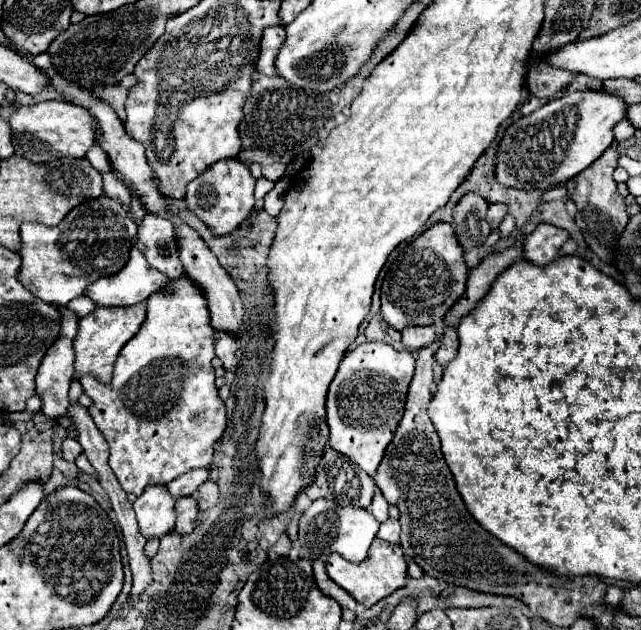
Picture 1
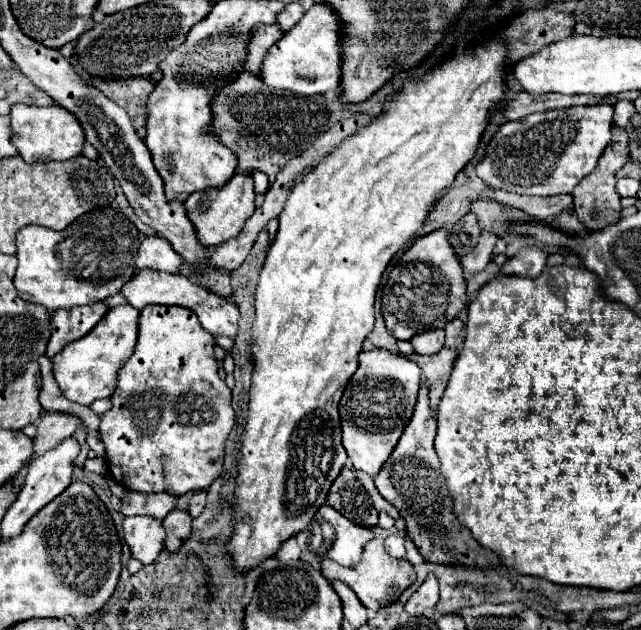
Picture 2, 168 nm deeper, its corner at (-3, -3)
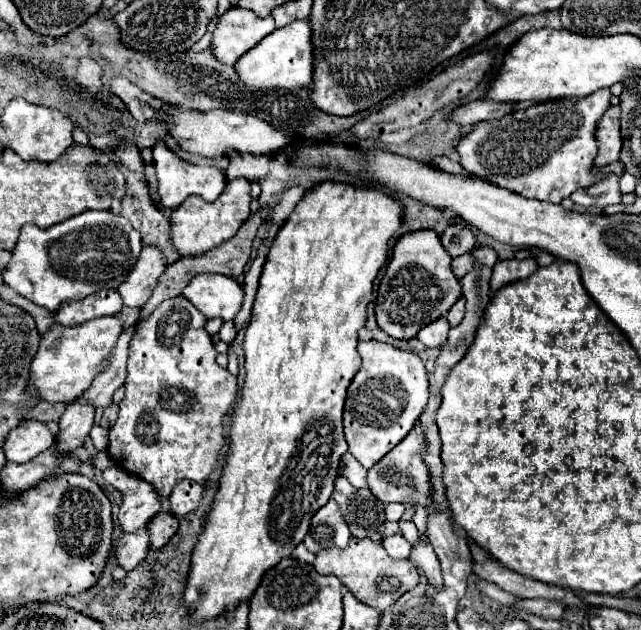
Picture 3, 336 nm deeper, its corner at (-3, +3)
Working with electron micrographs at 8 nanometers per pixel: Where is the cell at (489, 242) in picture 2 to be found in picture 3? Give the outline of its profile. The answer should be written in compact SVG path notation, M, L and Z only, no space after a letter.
M466 252L466 254L458 256L458 258L454 258L452 270L454 270L454 274L456 274L458 278L466 276L468 272L472 272L472 268L474 268L474 264L476 264L476 258L472 258L472 256L474 256L472 252Z

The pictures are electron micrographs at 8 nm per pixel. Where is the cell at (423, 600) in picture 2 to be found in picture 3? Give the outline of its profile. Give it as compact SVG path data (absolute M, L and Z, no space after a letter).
M424 538L412 548L410 560L414 560L414 564L426 574L430 586L434 586L434 588L440 588L440 586L442 586L440 562L438 562L438 558L436 558L434 548L432 548Z

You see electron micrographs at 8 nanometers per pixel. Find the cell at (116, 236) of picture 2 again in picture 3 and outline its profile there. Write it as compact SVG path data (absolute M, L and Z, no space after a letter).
M86 210L50 228L38 228L34 224L26 224L20 230L18 244L12 250L12 260L8 262L2 276L4 282L20 296L32 300L38 306L48 308L50 312L56 312L56 306L60 306L62 302L82 300L94 294L96 290L120 286L120 282L124 282L124 278L132 272L132 266L140 256L140 250L142 250L140 232L134 230L134 226L124 216L112 214L110 210Z

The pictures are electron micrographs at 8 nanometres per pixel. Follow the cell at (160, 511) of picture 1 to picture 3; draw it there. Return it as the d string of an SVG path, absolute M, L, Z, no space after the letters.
M140 528L132 534L120 534L118 546L116 546L116 558L118 564L124 570L136 568L150 552L150 534L148 528Z

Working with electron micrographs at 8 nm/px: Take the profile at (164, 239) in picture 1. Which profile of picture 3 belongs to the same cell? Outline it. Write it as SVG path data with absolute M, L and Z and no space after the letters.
M144 246L132 274L128 274L128 278L118 286L124 304L142 308L152 296L152 290L164 270L166 270L166 260L162 248Z

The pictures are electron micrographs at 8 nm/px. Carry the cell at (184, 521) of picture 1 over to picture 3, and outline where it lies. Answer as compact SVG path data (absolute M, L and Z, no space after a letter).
M160 512L160 514L156 514L156 518L152 518L152 522L148 522L150 546L152 548L166 546L168 540L176 534L178 524L180 524L180 520L172 512Z

